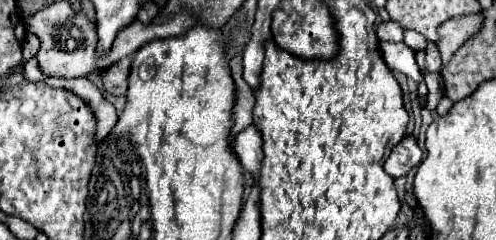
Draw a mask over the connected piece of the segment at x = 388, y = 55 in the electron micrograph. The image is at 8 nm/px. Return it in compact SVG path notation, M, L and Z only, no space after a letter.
M379 41L379 51L381 57L385 61L385 65L391 71L399 71L411 79L415 79L417 83L423 81L423 75L415 63L415 53L413 49L409 49L405 43L389 43L389 41Z

